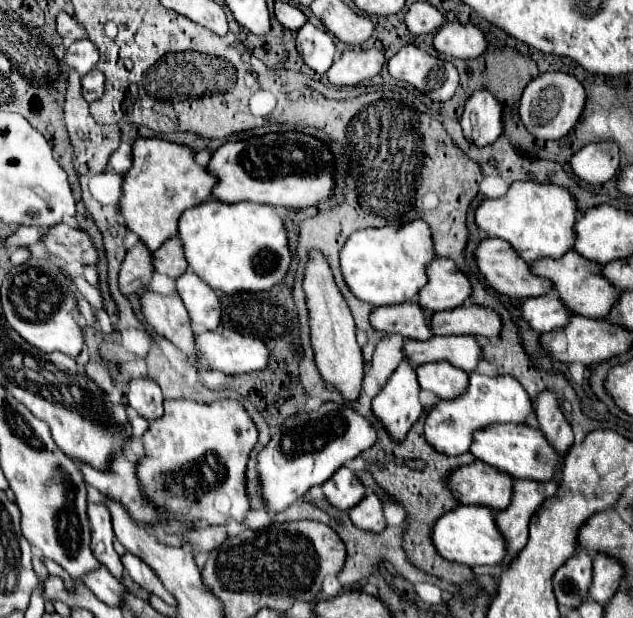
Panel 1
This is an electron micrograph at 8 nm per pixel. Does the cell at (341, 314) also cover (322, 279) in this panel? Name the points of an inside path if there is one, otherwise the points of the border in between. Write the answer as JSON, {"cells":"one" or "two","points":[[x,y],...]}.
{"cells":"one","points":[[332,298]]}

